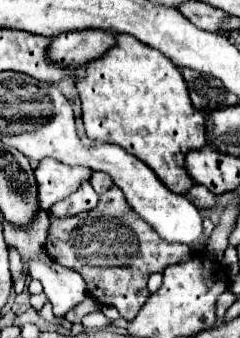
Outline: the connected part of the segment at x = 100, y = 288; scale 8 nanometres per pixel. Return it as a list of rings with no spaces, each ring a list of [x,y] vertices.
[[[115,185],[99,197],[93,211],[85,211],[69,219],[55,219],[49,215],[49,221],[49,239],[45,241],[45,251],[49,247],[49,257],[77,271],[89,287],[89,297],[101,305],[117,307],[127,321],[139,313],[151,295],[147,291],[149,275],[163,273],[165,267],[191,257],[189,247],[181,243],[165,243],[165,239],[161,239],[151,225],[143,223],[129,207],[123,191]]]

